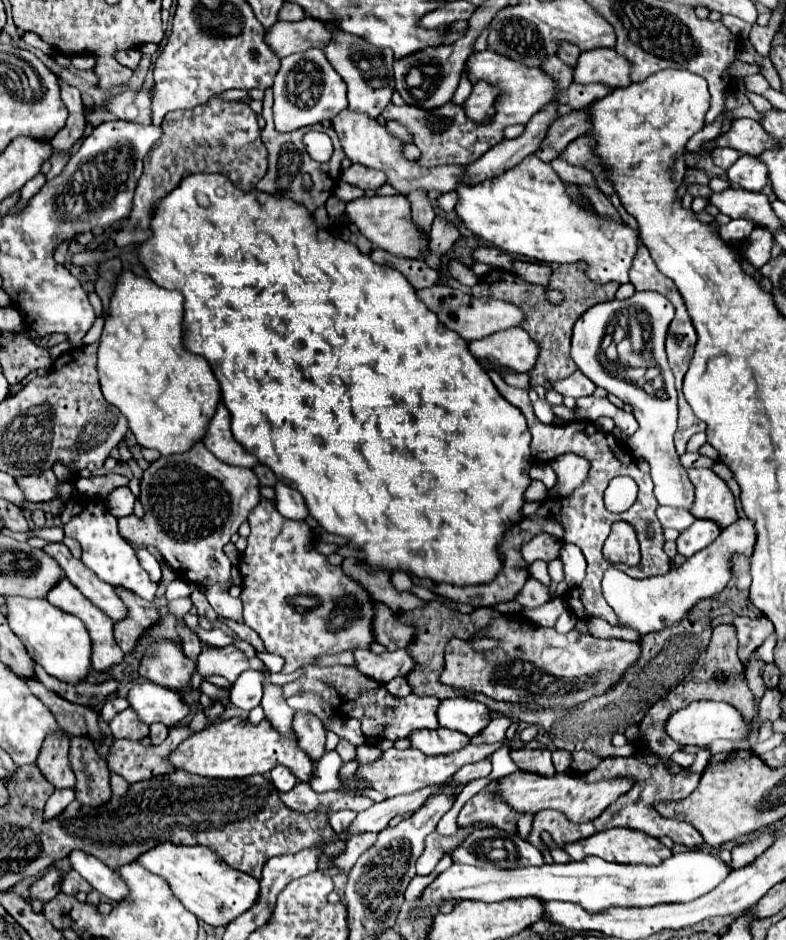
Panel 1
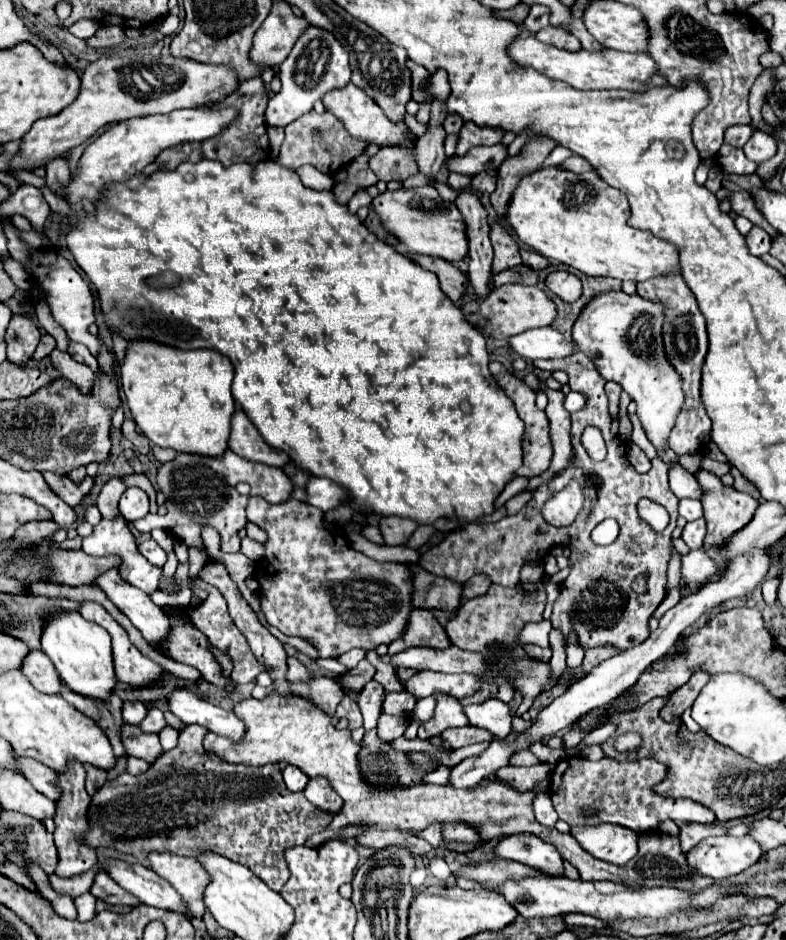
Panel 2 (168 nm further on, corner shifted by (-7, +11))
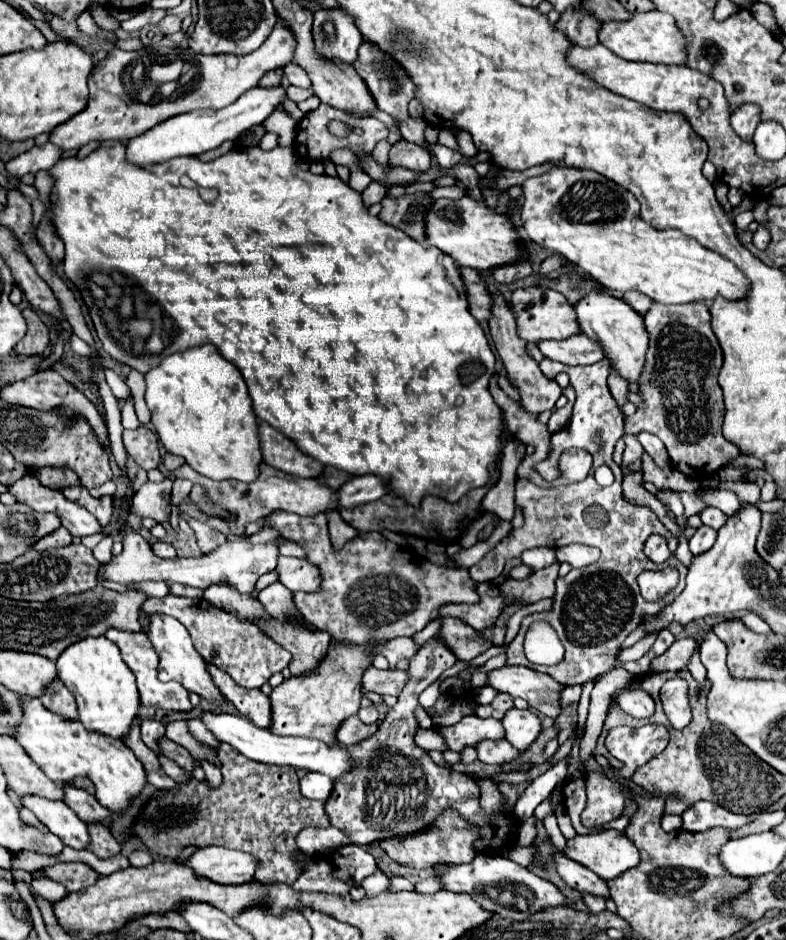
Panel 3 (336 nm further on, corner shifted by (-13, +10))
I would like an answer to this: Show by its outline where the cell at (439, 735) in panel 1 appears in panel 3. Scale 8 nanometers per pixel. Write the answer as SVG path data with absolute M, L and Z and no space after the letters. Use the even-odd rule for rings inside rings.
M506 739L480 741L480 745L476 745L476 753L478 753L480 761L496 763L496 765L504 765L504 763L516 761L520 757L518 749L510 741L506 741Z

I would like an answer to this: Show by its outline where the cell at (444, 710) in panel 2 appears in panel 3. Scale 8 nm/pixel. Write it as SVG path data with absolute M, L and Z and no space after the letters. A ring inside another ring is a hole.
M466 715L452 727L438 727L438 733L452 751L460 751L464 745L476 745L482 739L504 737L504 729L498 719L482 719L476 715Z

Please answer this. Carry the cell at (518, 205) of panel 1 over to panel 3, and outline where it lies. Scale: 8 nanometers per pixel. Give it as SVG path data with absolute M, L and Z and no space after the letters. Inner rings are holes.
M556 167L544 175L526 179L526 205L524 205L524 233L548 249L574 263L576 269L592 275L608 289L626 293L630 289L648 295L660 303L690 303L690 301L712 301L716 295L726 299L742 299L748 291L746 277L722 255L702 247L696 239L682 235L676 229L656 231L642 223L638 203L624 187L602 177L596 171Z

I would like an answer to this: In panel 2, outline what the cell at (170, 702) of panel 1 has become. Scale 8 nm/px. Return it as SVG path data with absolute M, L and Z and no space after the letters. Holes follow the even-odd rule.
M176 688L168 700L168 706L170 712L186 724L200 724L218 736L230 738L236 744L244 740L246 726L238 716L234 716L232 710L210 704L190 688Z

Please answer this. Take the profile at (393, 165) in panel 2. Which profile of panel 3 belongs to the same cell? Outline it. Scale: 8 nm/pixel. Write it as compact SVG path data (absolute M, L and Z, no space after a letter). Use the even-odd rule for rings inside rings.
M402 139L402 141L394 143L390 149L388 165L392 165L392 167L402 167L402 169L408 169L408 171L414 171L420 175L430 169L430 163L432 163L432 155L416 143L408 143Z

